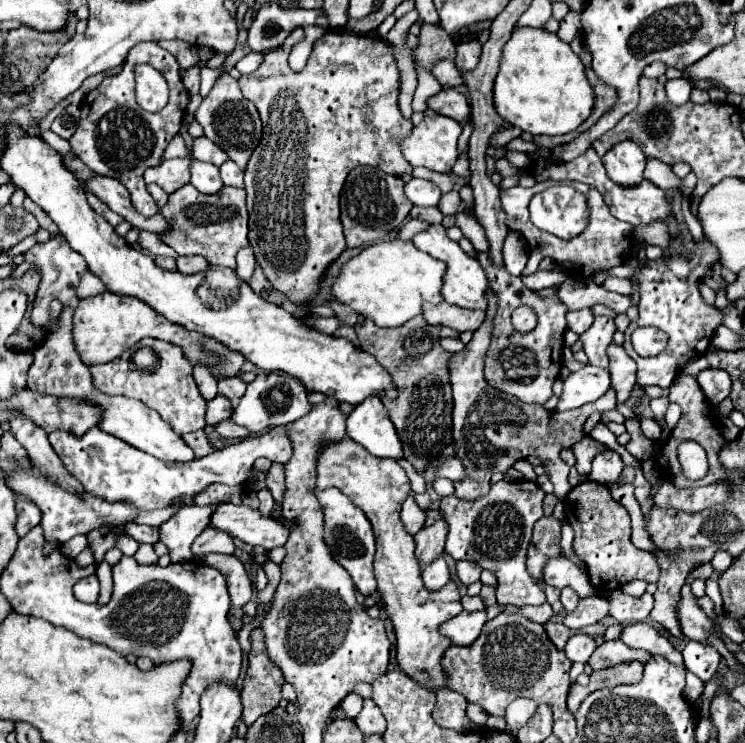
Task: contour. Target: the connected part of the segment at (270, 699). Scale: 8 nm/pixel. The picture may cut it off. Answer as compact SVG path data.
M254 628L250 632L250 652L248 652L248 674L244 678L242 688L242 720L250 726L256 718L268 714L282 700L282 684L284 674L266 654L264 632L262 628Z

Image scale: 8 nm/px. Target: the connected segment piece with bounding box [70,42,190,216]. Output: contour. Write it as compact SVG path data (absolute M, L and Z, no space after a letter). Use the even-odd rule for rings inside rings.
M140 42L130 50L128 60L122 66L122 72L118 76L104 78L96 90L84 96L80 104L80 110L82 110L80 124L76 134L70 138L70 146L76 152L76 156L86 166L90 166L96 174L120 180L128 188L136 210L140 210L140 214L144 216L152 216L158 212L158 206L154 198L150 196L150 192L146 190L142 174L146 168L160 164L162 152L166 150L170 140L180 132L180 124L184 120L188 100L190 100L190 94L182 84L178 60L156 42ZM142 62L160 70L160 74L166 78L170 86L170 102L166 104L166 108L154 114L144 112L138 106L134 96L134 66Z

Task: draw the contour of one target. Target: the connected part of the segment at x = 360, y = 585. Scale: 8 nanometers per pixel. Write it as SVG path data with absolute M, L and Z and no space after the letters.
M334 488L316 492L316 498L320 500L322 508L324 508L324 540L330 546L336 562L340 562L340 566L346 568L346 572L352 576L356 588L364 594L370 596L376 592L376 578L372 574L372 556L374 556L374 534L372 534L372 526L368 522L368 518L364 516L364 512L356 506L352 506L352 502Z

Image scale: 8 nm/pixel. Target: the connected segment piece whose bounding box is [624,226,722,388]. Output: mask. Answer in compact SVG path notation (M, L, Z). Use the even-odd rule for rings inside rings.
M678 226L678 236L670 236L670 246L664 250L664 258L646 260L636 274L636 284L640 292L638 320L632 320L624 332L624 350L638 364L638 384L642 386L660 386L668 388L678 376L680 366L692 358L704 356L716 326L722 322L722 312L716 306L704 304L698 284L708 276L710 268L720 260L718 248L712 246L706 238L696 244L688 226ZM638 326L656 326L668 334L668 346L654 358L642 358L634 352L630 334Z

